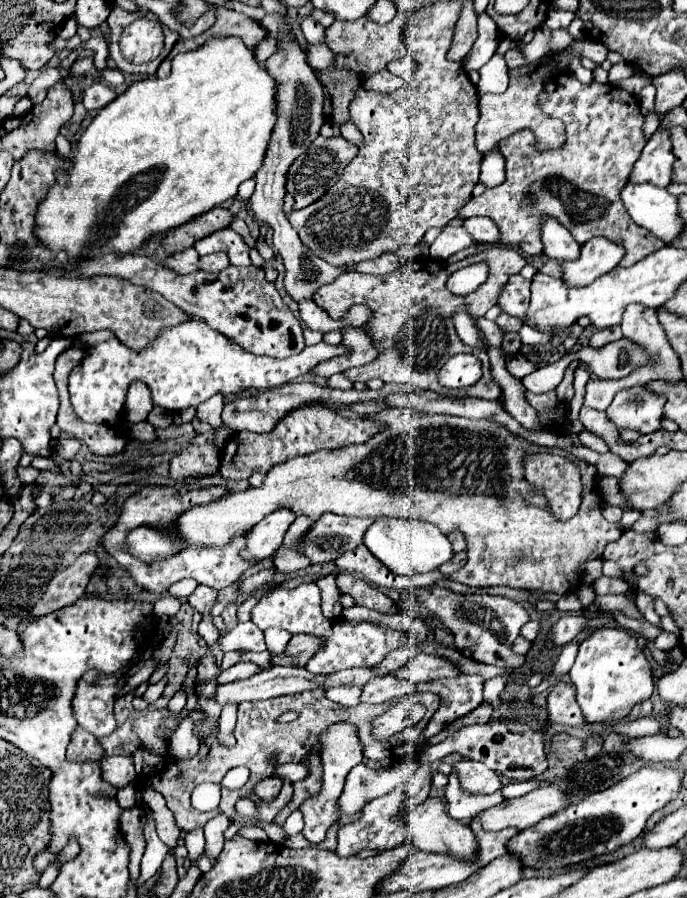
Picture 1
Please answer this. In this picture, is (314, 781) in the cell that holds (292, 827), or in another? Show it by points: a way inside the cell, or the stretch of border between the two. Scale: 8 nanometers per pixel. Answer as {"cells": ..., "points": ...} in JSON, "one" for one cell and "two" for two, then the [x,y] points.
{"cells":"two","points":[[281,825],[284,824],[284,822],[288,819],[288,816],[292,814],[292,812],[295,812],[299,809]]}

